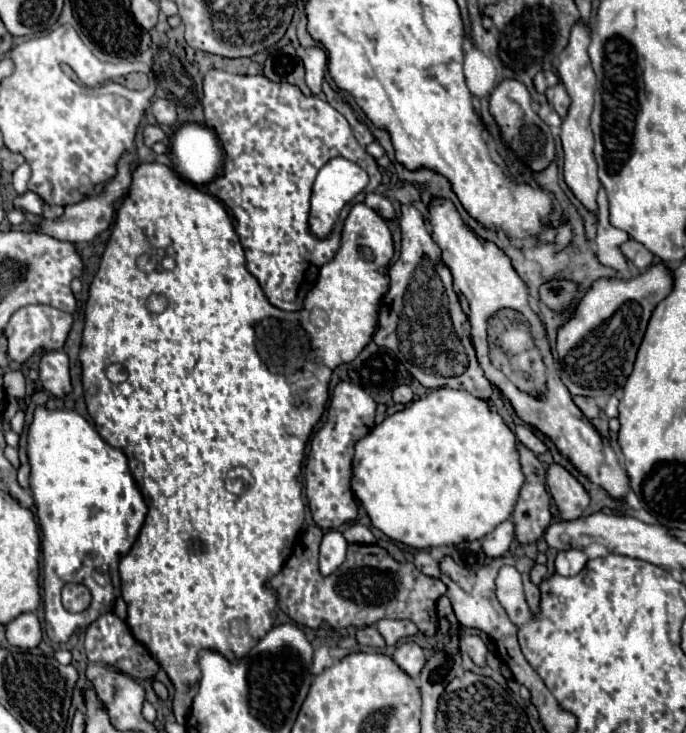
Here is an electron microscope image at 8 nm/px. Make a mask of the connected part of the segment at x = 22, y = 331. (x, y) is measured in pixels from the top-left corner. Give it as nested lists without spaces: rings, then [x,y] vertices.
[[[24,306],[20,310],[16,310],[10,318],[10,322],[6,324],[6,338],[8,338],[8,358],[14,362],[24,364],[36,350],[44,348],[44,350],[60,350],[66,342],[66,336],[72,328],[72,314],[56,310],[52,306]]]

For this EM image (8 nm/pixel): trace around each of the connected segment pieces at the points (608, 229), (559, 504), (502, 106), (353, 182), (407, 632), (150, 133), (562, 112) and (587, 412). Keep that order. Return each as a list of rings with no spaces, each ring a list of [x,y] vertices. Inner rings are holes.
[[[604,190],[598,192],[598,236],[596,236],[596,254],[604,266],[612,266],[622,274],[622,278],[630,278],[626,268],[626,258],[620,252],[620,244],[628,240],[628,234],[620,228],[614,228],[608,222],[608,200]]]
[[[552,464],[548,468],[546,484],[562,520],[578,520],[578,516],[584,514],[590,496],[568,470],[560,464]]]
[[[502,80],[490,94],[490,112],[496,118],[504,140],[520,160],[532,160],[532,170],[544,170],[554,160],[554,138],[546,122],[532,110],[530,92],[518,80]]]
[[[332,158],[330,162],[326,162],[316,180],[314,180],[314,188],[312,188],[312,198],[310,198],[310,234],[318,240],[324,240],[326,236],[330,236],[334,224],[336,224],[336,218],[340,214],[340,210],[344,208],[346,202],[350,202],[358,192],[362,192],[368,184],[368,174],[358,168],[358,164],[346,160],[346,158]],[[338,210],[338,212],[336,212]]]
[[[384,618],[384,620],[380,620],[376,624],[376,628],[384,636],[384,640],[386,640],[388,646],[394,646],[398,640],[418,634],[416,624],[410,622],[410,620],[388,620],[388,618]]]
[[[146,126],[144,128],[144,144],[146,146],[154,146],[156,142],[162,142],[166,136],[164,136],[164,132],[160,130],[160,126]]]
[[[558,82],[558,84],[552,86],[552,88],[548,88],[548,90],[546,90],[546,98],[548,98],[548,102],[554,106],[554,110],[558,112],[560,118],[564,118],[564,116],[568,114],[570,96],[568,96],[568,92],[566,92],[566,88],[564,88],[562,82]]]
[[[576,396],[576,398],[574,398],[574,404],[584,412],[584,416],[586,416],[588,420],[592,420],[592,418],[596,418],[596,416],[600,414],[600,408],[598,408],[598,404],[596,404],[594,398]]]

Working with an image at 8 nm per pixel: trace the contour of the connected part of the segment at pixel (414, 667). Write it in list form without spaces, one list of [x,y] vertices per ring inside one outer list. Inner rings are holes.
[[[406,642],[402,646],[396,648],[392,660],[412,678],[418,678],[418,672],[424,668],[426,664],[426,656],[424,656],[424,650],[414,644],[414,642]]]

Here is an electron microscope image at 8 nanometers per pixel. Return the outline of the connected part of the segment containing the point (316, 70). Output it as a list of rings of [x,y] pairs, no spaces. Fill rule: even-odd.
[[[306,48],[302,60],[306,68],[306,84],[312,90],[312,94],[318,94],[326,74],[326,54],[322,48]]]

